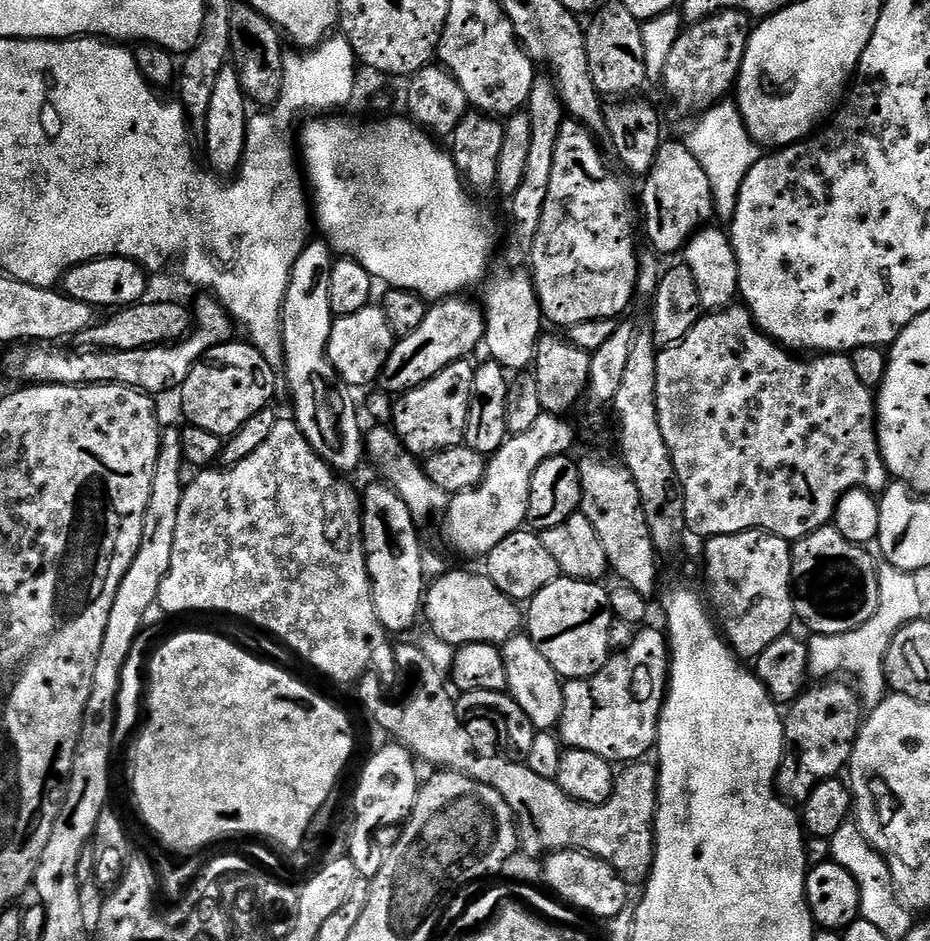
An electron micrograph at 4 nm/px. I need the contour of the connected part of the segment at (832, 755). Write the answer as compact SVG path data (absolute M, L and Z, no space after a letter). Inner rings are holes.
M828 678L817 684L820 684L817 688L809 687L797 696L784 716L784 757L776 775L776 791L796 806L804 805L814 786L824 780L839 777L847 769L848 761L852 758L852 744L856 741L856 734L862 723L860 693L847 679Z

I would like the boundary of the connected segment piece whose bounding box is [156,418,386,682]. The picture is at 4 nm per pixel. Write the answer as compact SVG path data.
M292 418L277 419L270 438L266 438L266 442L262 442L262 446L258 446L258 450L254 450L242 462L225 468L216 466L211 470L200 470L195 475L193 480L191 477L187 481L184 497L178 506L178 530L174 530L174 554L170 554L170 570L166 578L162 578L162 586L156 599L159 611L225 612L228 616L241 616L242 619L273 632L282 643L289 644L306 663L313 664L322 675L329 676L332 680L359 681L373 667L372 659L375 658L376 651L383 646L386 633L378 622L378 614L374 610L372 579L366 570L364 535L360 529L362 504L358 499L358 492L355 492L344 481L347 479L337 475L315 452Z

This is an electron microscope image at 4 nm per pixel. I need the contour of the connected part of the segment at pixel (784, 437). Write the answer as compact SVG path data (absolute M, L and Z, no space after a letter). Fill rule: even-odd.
M729 306L701 315L686 338L677 344L667 345L657 355L658 426L662 426L662 438L666 438L666 446L674 462L676 483L684 502L684 527L691 535L693 532L696 536L707 538L743 532L769 532L783 540L795 542L809 536L814 530L829 527L833 523L838 502L851 488L863 488L866 492L879 494L888 487L888 468L880 453L880 440L876 437L876 397L873 389L868 389L867 382L860 377L852 359L848 354L812 354L801 358L783 344L765 336L743 306Z

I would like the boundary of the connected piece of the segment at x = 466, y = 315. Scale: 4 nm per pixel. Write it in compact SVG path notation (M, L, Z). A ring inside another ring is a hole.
M449 298L433 303L422 325L408 336L401 336L392 347L390 358L382 370L378 384L389 394L403 394L425 384L454 361L471 357L487 333L484 309L479 303L471 304L468 298Z

